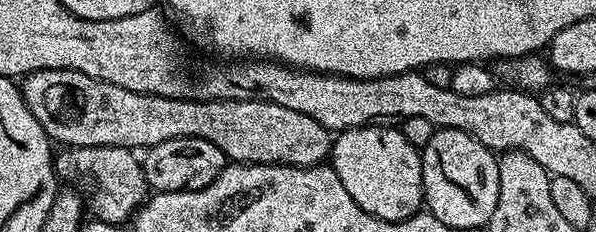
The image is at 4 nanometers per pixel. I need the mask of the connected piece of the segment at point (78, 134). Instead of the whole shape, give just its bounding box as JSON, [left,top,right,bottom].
[21,70,332,166]

